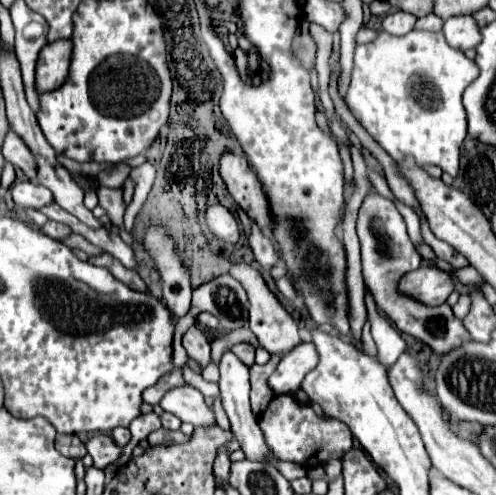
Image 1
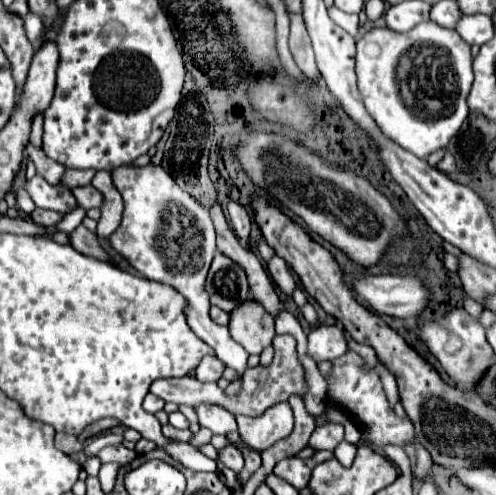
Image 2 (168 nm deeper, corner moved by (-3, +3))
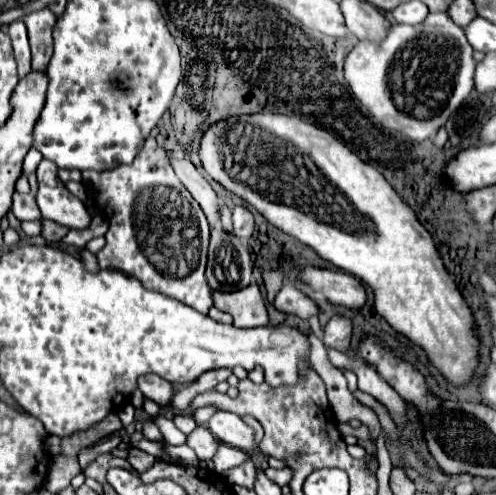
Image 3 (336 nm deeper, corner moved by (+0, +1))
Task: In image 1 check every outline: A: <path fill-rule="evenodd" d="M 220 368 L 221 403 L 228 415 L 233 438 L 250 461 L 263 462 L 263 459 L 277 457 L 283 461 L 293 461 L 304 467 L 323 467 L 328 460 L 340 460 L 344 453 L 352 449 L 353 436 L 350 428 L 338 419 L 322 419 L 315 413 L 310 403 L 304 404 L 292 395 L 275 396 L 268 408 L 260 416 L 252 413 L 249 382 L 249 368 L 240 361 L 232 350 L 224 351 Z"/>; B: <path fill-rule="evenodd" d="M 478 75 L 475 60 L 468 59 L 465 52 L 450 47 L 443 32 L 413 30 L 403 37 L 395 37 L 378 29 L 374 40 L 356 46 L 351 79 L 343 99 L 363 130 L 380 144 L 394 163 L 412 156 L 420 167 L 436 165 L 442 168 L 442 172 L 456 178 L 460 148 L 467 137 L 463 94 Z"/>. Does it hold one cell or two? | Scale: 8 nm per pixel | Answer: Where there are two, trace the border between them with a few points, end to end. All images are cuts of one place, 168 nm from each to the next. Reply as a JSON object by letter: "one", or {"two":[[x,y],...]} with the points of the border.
{"A":{"two":[[257,416],[256,420],[261,430],[264,444],[273,455]]},"B":"one"}

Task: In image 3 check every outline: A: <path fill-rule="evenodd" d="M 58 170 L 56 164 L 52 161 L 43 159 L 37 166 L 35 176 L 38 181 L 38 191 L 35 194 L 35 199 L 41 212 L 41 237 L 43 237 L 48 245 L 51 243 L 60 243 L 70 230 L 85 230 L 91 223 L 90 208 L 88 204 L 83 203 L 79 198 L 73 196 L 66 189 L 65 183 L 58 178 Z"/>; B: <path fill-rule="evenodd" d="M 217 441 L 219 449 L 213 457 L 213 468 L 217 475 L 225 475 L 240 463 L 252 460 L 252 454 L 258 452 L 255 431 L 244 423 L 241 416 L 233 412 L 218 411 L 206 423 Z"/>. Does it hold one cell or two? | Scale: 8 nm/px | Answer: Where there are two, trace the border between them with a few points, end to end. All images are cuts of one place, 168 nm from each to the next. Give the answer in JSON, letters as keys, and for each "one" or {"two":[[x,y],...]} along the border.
{"A":{"two":[[42,219],[56,221],[69,230]]},"B":{"two":[[220,442],[238,447],[251,454]]}}

